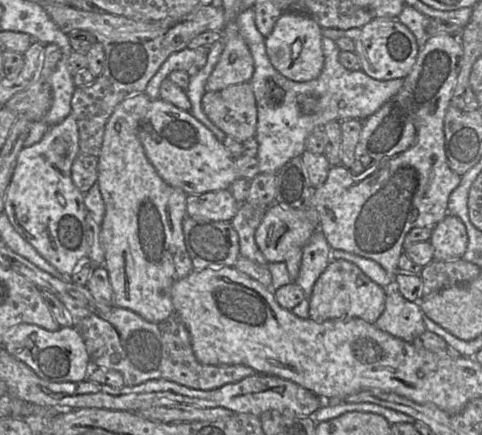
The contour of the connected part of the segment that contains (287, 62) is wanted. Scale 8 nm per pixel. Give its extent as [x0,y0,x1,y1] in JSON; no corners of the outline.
[265,12,324,82]

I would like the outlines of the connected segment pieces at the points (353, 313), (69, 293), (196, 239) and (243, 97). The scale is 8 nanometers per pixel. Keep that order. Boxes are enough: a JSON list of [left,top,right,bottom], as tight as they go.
[[309,260,385,324],[42,277,256,390],[182,216,239,269],[201,84,257,143]]

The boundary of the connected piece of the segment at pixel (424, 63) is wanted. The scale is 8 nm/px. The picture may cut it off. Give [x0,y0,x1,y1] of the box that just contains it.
[312,34,463,276]

